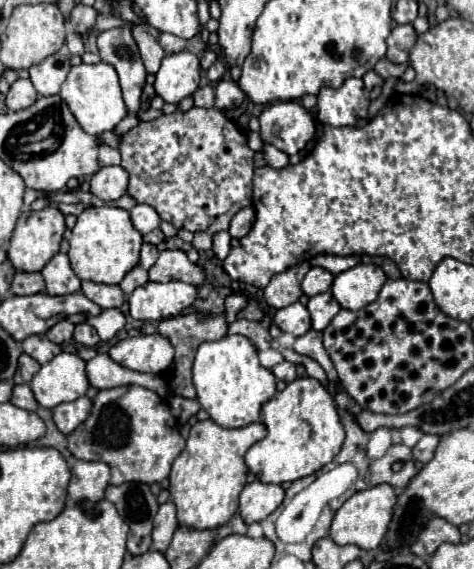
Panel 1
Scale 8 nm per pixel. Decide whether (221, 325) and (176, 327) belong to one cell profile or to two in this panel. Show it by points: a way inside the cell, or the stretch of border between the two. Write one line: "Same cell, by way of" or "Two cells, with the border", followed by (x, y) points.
Same cell, by way of (184, 331)

